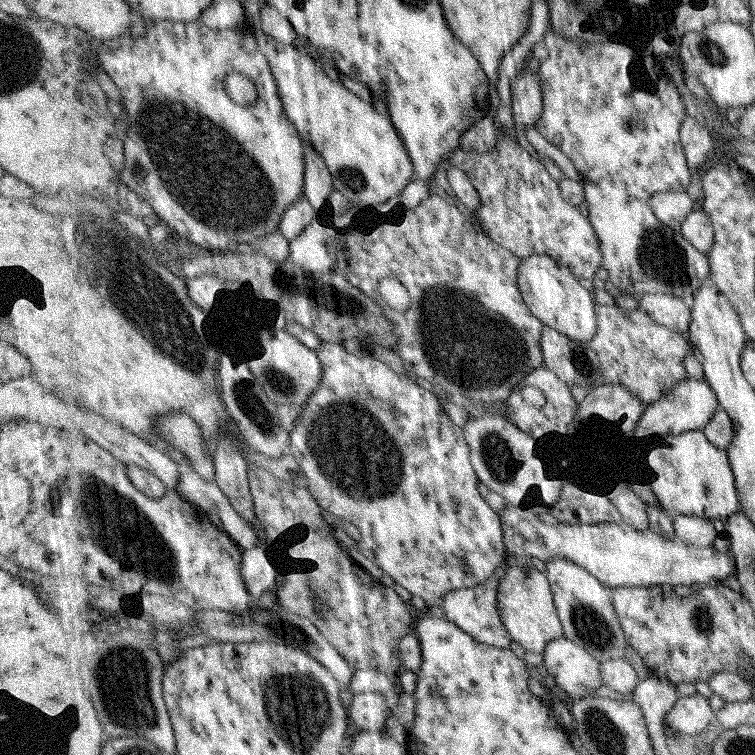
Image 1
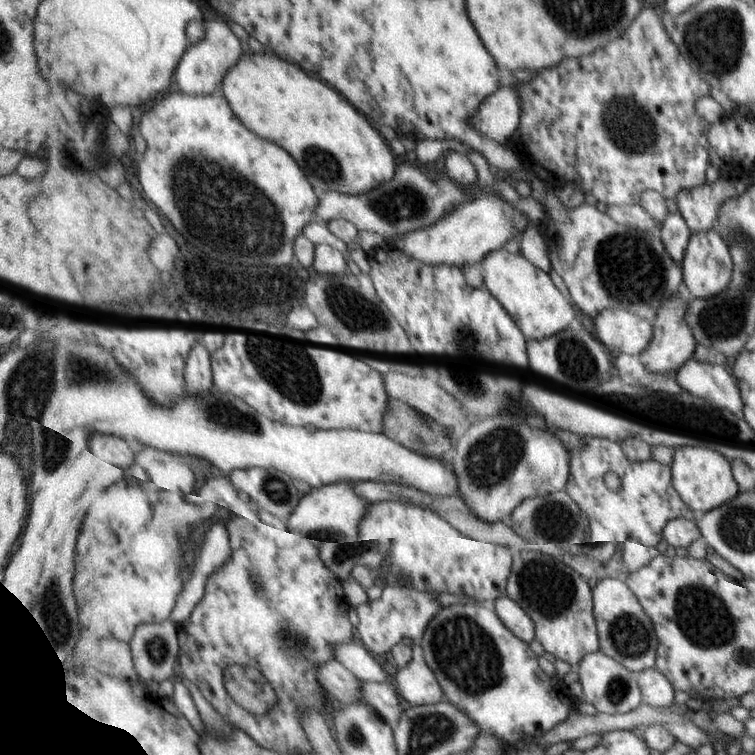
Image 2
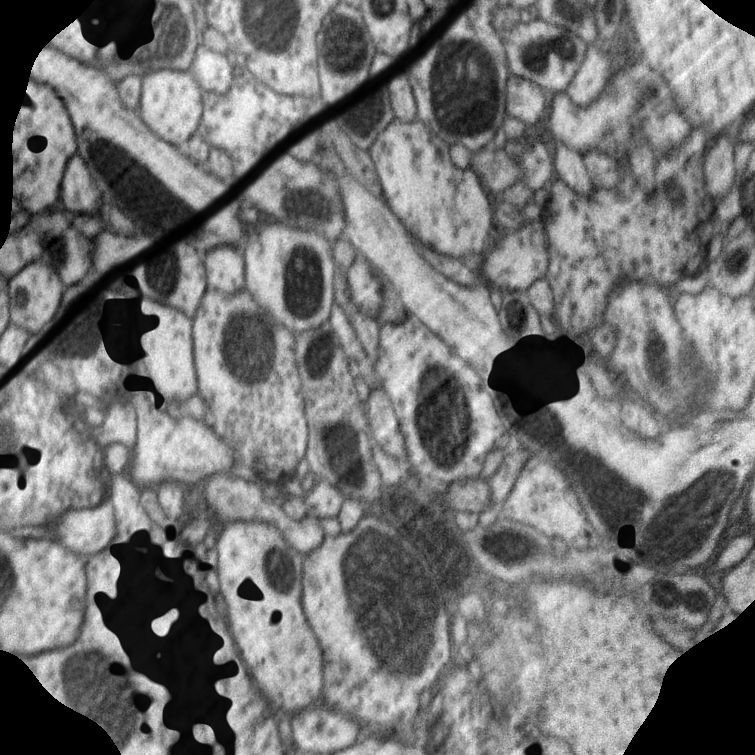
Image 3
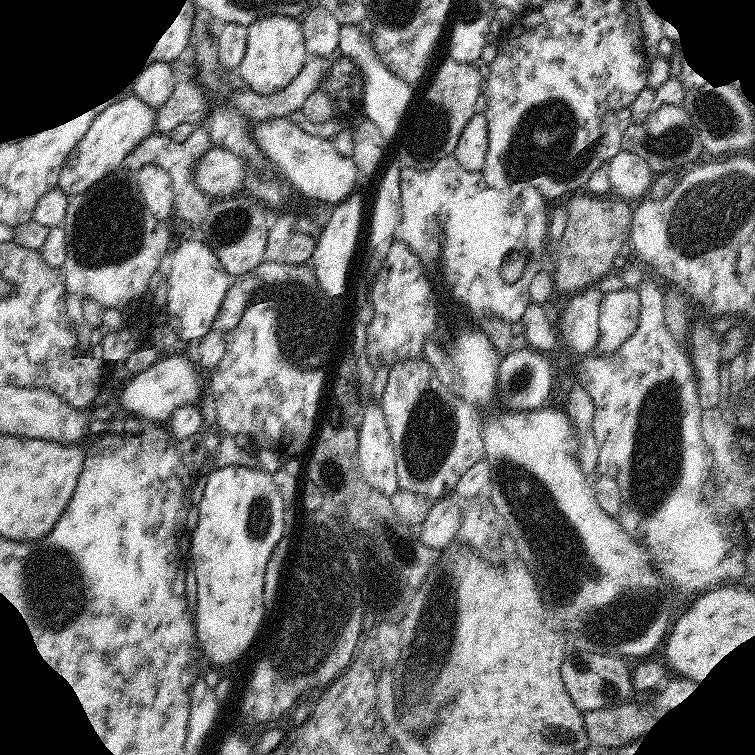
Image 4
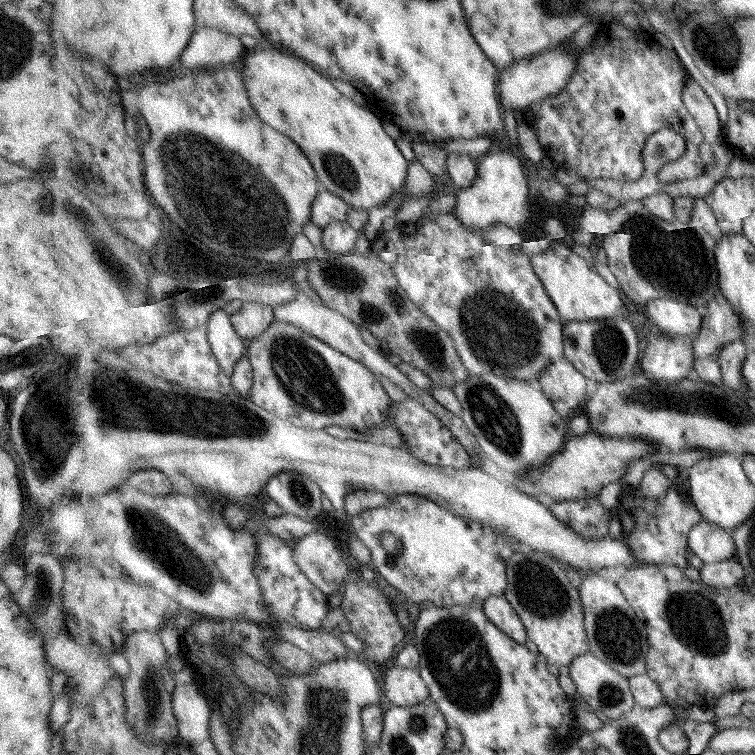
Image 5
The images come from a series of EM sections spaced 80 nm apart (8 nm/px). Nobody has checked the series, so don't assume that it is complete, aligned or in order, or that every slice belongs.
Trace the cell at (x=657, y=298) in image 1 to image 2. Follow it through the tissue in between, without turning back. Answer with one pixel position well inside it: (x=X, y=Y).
(x=620, y=330)

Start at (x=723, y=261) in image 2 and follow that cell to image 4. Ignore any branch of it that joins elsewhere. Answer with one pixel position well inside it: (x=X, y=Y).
(x=121, y=126)

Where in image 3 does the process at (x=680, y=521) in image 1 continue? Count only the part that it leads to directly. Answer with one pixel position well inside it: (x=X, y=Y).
(x=212, y=72)

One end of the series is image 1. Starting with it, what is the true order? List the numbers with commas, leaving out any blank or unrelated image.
1, 4, 5, 3, 2

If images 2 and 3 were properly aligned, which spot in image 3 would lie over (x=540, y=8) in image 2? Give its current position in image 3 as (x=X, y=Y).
(x=14, y=585)

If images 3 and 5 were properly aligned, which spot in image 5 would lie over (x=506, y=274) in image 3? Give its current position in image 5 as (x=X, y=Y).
(x=332, y=529)

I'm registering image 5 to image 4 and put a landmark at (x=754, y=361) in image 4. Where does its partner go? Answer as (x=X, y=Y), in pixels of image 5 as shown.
(x=181, y=676)

